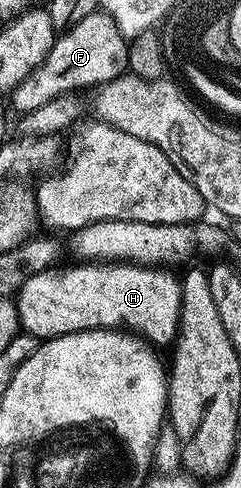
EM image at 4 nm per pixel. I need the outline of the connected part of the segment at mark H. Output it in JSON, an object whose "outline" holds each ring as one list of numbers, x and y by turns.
{"outline":[[133,264,78,265,82,266,45,270,18,289,18,320,25,333,45,340,85,330,125,328,155,347,169,347,175,341,182,317,182,283,169,274,169,269]]}

